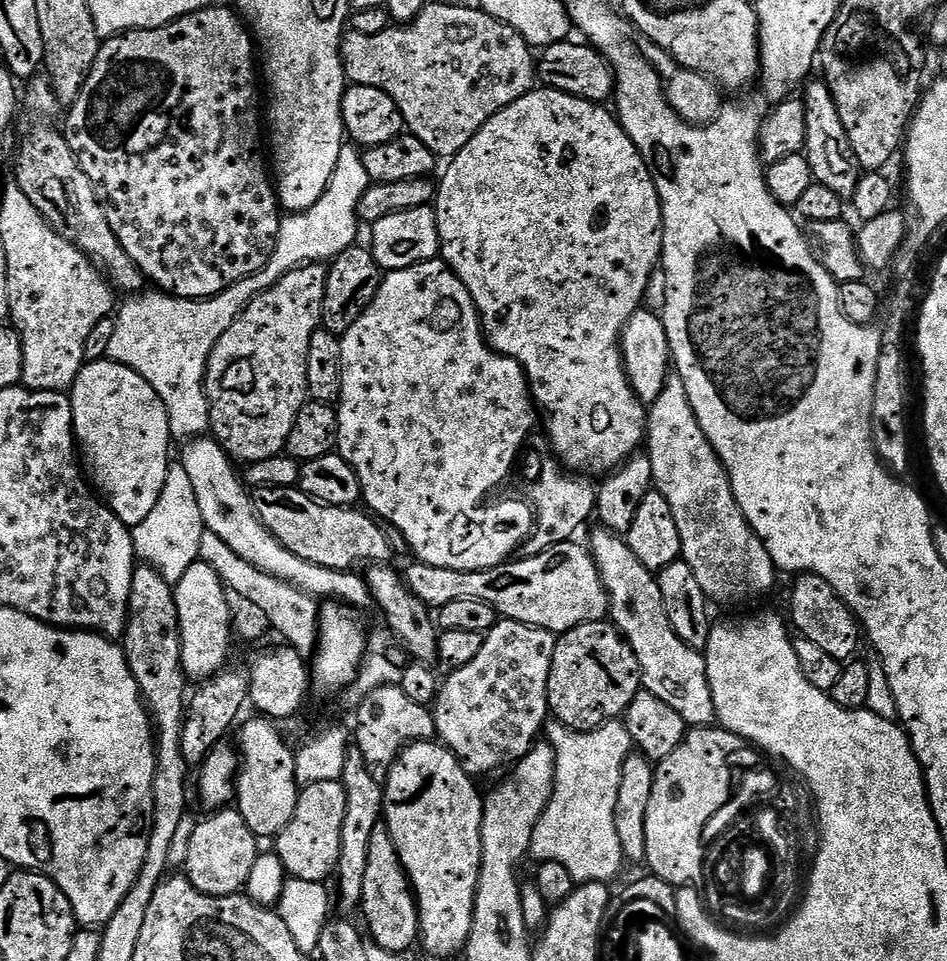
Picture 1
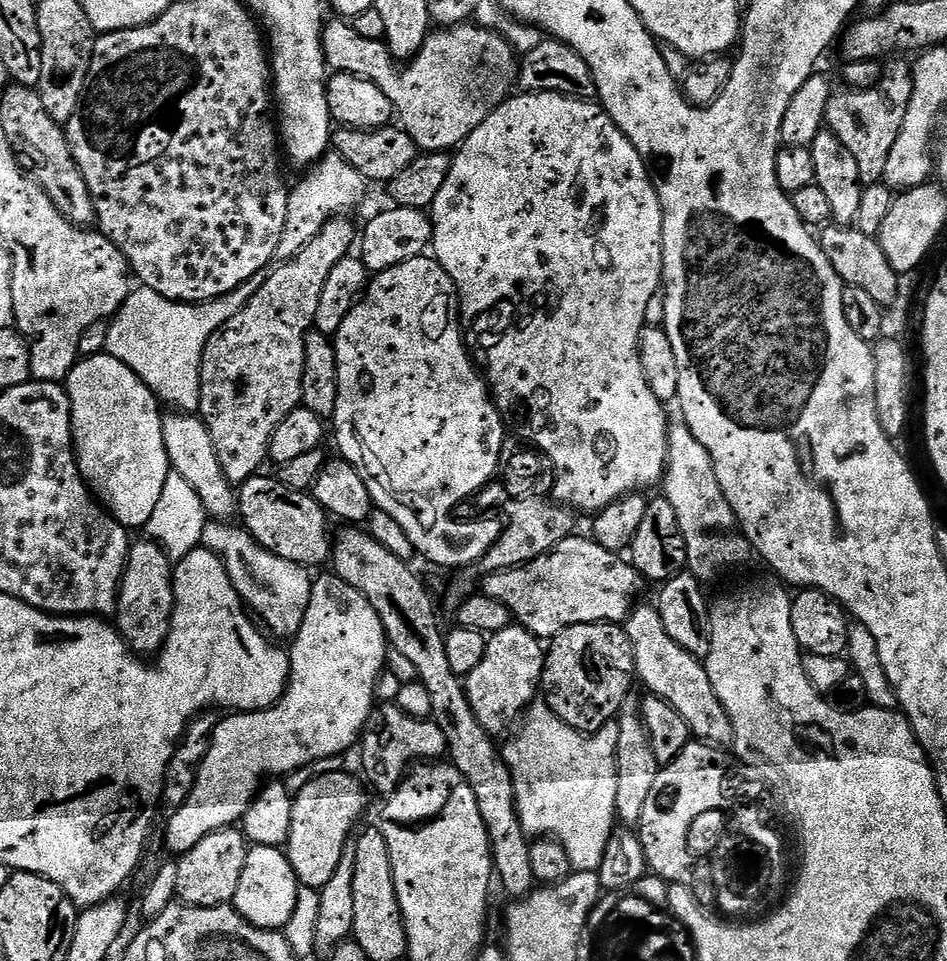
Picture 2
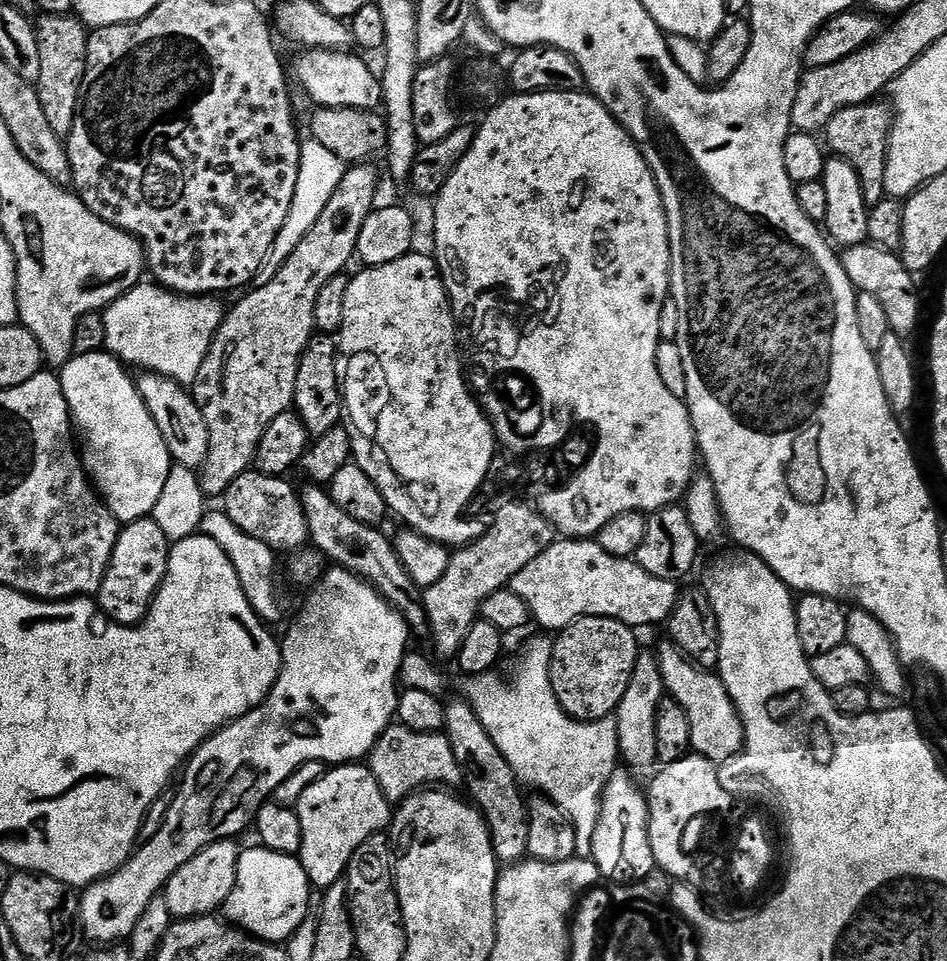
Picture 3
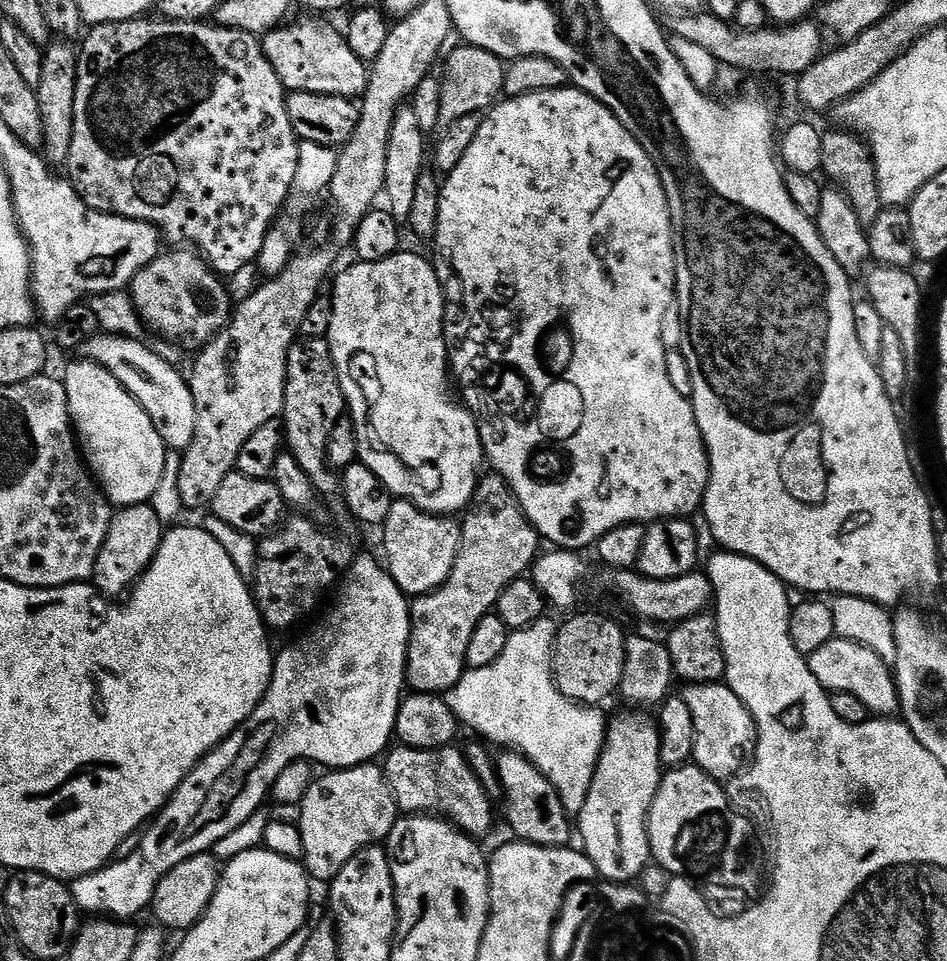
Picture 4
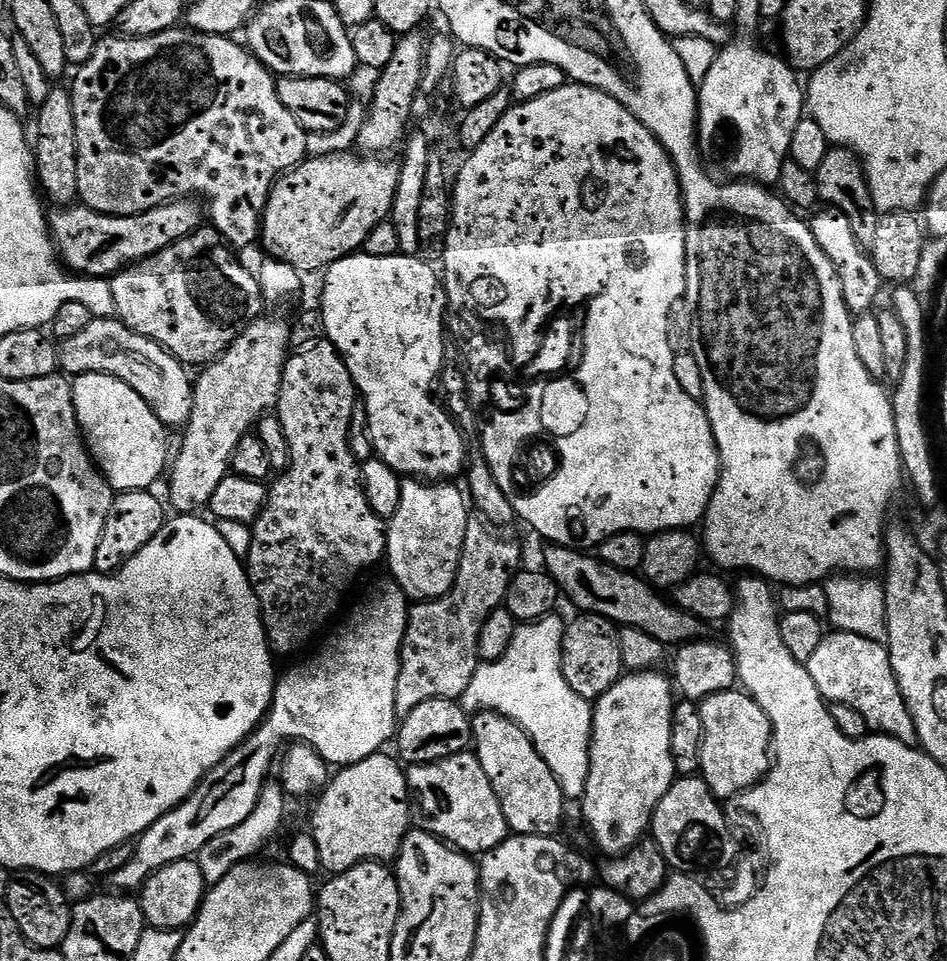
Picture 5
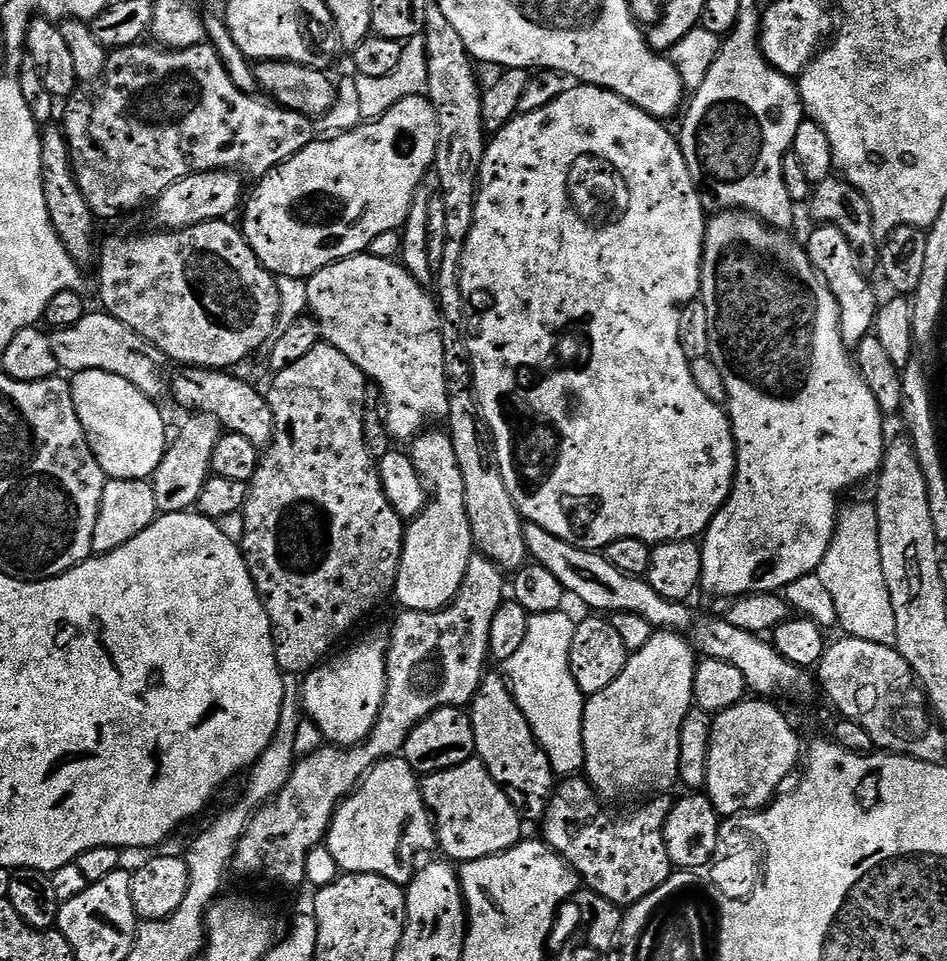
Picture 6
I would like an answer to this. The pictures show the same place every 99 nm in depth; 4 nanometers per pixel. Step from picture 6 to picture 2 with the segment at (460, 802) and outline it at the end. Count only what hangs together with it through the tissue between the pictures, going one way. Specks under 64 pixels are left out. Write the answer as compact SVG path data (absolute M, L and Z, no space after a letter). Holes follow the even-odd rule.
M381 703L373 711L358 745L360 764L364 767L363 779L369 785L372 783L376 787L380 798L387 798L394 794L394 790L404 779L410 766L417 762L439 761L447 750L446 734L442 734L440 727L431 718L419 720L408 716L401 708L397 708L395 703Z

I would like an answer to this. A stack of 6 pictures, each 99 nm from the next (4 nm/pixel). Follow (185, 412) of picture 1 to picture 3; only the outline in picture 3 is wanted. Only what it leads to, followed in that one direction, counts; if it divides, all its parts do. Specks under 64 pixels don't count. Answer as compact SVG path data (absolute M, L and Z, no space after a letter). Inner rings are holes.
M311 138L305 139L300 146L300 165L298 166L298 186L294 186L294 202L290 202L290 214L286 214L286 222L282 222L282 230L278 230L278 238L274 238L274 246L266 258L266 262L260 268L260 276L267 278L278 274L282 266L298 250L298 242L310 234L314 222L326 210L326 202L330 202L334 190L338 190L338 182L342 182L346 171L346 165L338 154L326 150L322 142ZM141 282L104 309L104 348L125 366L157 372L174 382L191 386L198 378L198 370L202 370L212 339L224 322L226 304L224 308L220 300L223 299L215 295L185 298L155 282Z

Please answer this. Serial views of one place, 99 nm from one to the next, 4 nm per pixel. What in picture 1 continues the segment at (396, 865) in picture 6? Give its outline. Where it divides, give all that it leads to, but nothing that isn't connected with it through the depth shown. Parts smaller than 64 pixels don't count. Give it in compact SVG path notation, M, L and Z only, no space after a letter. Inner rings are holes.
M339 780L314 782L300 788L294 818L290 818L286 830L282 830L274 840L274 852L280 857L289 877L306 882L324 882L327 881L327 876L329 879L335 873L342 846L342 818L346 818L346 790Z

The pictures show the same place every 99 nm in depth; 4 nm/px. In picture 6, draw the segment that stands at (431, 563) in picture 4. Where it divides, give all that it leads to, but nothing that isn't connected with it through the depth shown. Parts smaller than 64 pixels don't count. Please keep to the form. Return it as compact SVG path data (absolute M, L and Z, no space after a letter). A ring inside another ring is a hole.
M425 430L411 441L410 455L414 466L418 470L418 474L424 479L424 487L430 499L425 503L424 508L420 513L413 518L413 520L405 527L404 530L404 549L402 550L402 558L398 566L398 574L396 575L396 587L394 589L394 600L397 600L401 605L401 609L410 612L436 612L440 608L446 608L451 604L452 599L458 594L458 590L462 586L462 582L466 578L466 570L468 564L471 562L474 555L474 545L472 542L472 531L470 530L470 522L466 514L466 486L462 486L462 470L458 470L458 454L454 454L454 442L452 437L448 435L447 431L440 430L440 432L432 432L433 430Z

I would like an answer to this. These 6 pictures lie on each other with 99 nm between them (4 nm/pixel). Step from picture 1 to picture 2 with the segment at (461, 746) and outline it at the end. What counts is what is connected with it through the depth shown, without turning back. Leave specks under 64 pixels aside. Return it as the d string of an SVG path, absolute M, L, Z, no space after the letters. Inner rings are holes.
M511 626L488 637L486 658L482 658L475 670L470 670L464 689L478 722L493 738L511 733L525 719L542 688L545 655L541 637L526 628Z

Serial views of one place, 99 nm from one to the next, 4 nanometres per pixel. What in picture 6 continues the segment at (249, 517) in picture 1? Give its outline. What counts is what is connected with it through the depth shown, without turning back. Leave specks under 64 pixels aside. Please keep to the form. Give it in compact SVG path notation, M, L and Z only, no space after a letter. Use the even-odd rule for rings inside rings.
M103 310L89 311L82 318L82 322L55 329L50 335L50 347L54 349L54 358L58 358L58 366L65 373L102 370L118 374L118 378L126 378L126 382L142 390L142 394L146 394L151 400L159 401L163 392L165 395L165 361L160 352L153 344L146 343L134 330L130 330L130 326L118 322L118 318L109 316Z

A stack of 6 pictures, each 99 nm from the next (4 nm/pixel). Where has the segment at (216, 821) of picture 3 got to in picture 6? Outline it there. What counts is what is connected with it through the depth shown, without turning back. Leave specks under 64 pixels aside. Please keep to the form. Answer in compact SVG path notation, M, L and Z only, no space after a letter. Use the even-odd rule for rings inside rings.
M376 632L346 649L341 656L335 656L317 664L303 677L302 712L316 723L329 745L362 744L372 733L384 701L388 636Z

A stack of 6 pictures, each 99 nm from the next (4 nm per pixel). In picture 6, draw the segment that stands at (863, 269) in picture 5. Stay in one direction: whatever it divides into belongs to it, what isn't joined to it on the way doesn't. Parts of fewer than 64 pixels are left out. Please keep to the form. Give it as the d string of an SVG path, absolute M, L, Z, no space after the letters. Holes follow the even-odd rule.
M829 224L813 227L813 232L806 239L806 247L810 262L824 277L830 294L834 294L840 315L840 333L845 348L855 350L862 338L873 335L876 326L876 310L878 299L872 289L869 277L860 268L860 259L856 257L854 246L846 242L846 234Z

